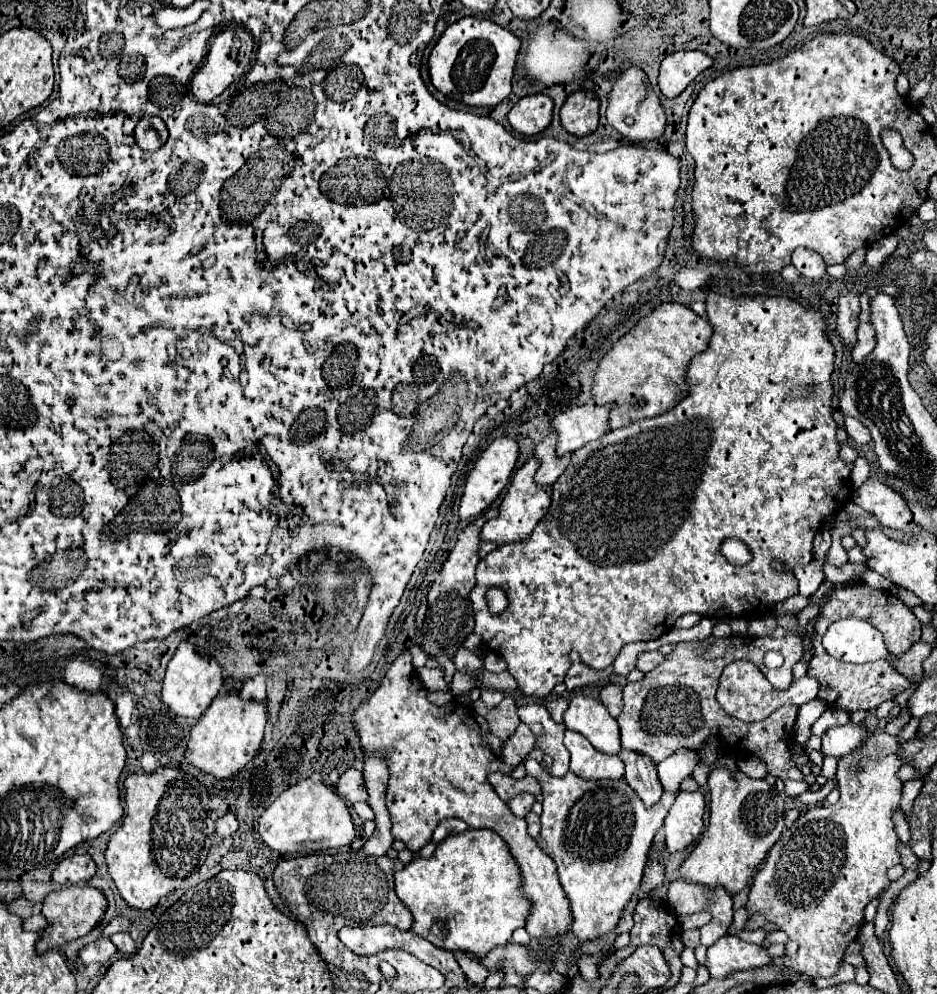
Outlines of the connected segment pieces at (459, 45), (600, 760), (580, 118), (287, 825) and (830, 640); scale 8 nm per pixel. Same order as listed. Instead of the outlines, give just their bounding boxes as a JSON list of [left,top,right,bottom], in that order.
[[430,18,520,106],[564,730,624,780],[560,92,598,136],[258,778,356,854],[824,618,886,662]]

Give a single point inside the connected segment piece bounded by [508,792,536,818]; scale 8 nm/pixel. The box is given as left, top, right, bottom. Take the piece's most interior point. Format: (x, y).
(521, 805)

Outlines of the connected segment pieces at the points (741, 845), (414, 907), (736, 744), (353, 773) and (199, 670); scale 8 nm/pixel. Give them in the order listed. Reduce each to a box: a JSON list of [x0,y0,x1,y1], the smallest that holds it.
[[680,768,784,894],[394,830,530,958],[618,634,804,780],[336,768,368,804],[160,642,224,718]]

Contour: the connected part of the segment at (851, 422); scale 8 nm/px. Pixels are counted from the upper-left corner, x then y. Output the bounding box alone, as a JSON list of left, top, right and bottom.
[844,416,872,444]

